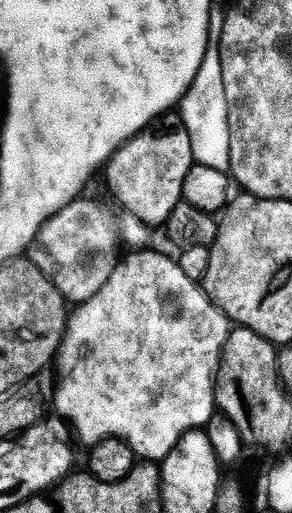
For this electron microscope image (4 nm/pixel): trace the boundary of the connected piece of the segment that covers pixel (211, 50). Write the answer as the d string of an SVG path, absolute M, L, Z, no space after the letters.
M216 20L213 21L212 27L208 29L208 51L204 57L204 63L194 80L194 84L184 94L184 100L178 107L178 114L184 123L184 127L190 132L193 159L206 168L218 168L228 172L230 171L230 116L226 104L226 88L222 84L222 64L220 63L220 41L222 40L223 27L223 21Z

